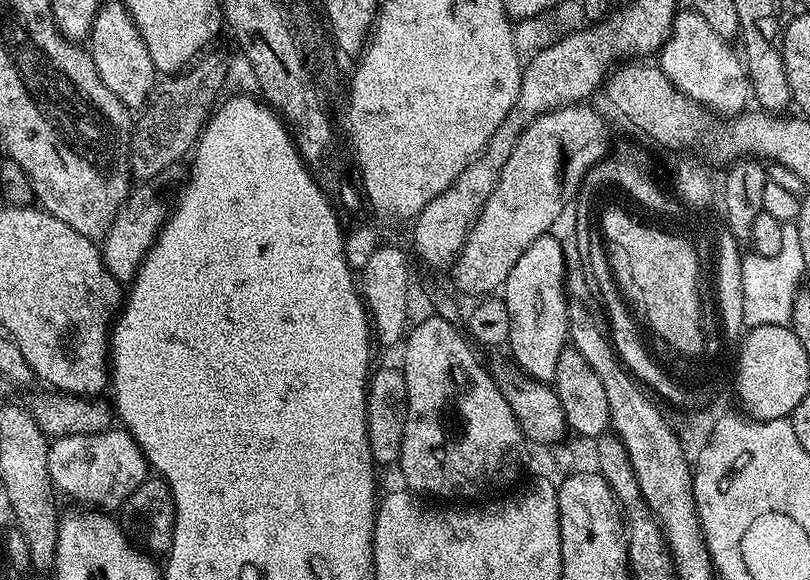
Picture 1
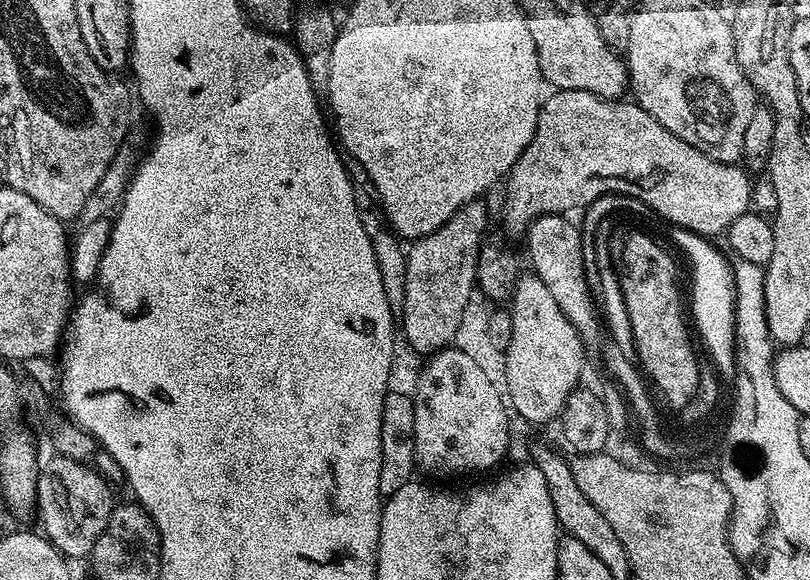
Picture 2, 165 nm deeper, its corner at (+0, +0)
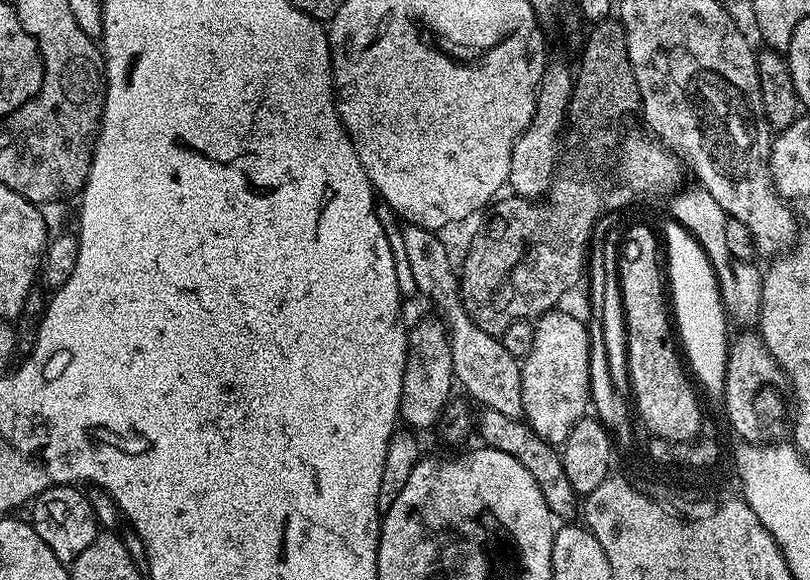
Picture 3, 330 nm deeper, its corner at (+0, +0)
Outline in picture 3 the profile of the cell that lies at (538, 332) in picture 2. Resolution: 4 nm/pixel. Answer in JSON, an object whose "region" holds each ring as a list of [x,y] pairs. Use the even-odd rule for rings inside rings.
{"region":[[[553,310],[544,313],[534,324],[534,346],[530,354],[523,357],[521,367],[521,394],[523,419],[538,434],[538,438],[553,446],[563,445],[564,439],[574,430],[574,426],[590,408],[589,392],[591,342],[588,339],[588,326],[582,319],[568,312]]]}

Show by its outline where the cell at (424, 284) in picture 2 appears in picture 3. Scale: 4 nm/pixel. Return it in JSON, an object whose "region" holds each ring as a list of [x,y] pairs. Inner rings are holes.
{"region":[[[443,319],[424,320],[416,329],[411,329],[406,348],[402,374],[402,398],[400,399],[399,419],[404,420],[409,429],[432,428],[439,425],[440,411],[449,403],[448,395],[454,388],[454,377],[451,366],[450,342]]]}

